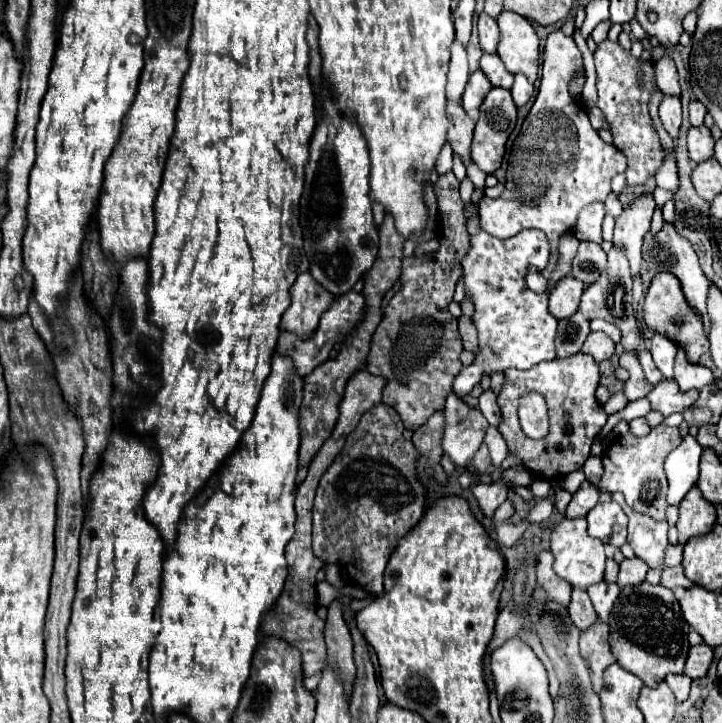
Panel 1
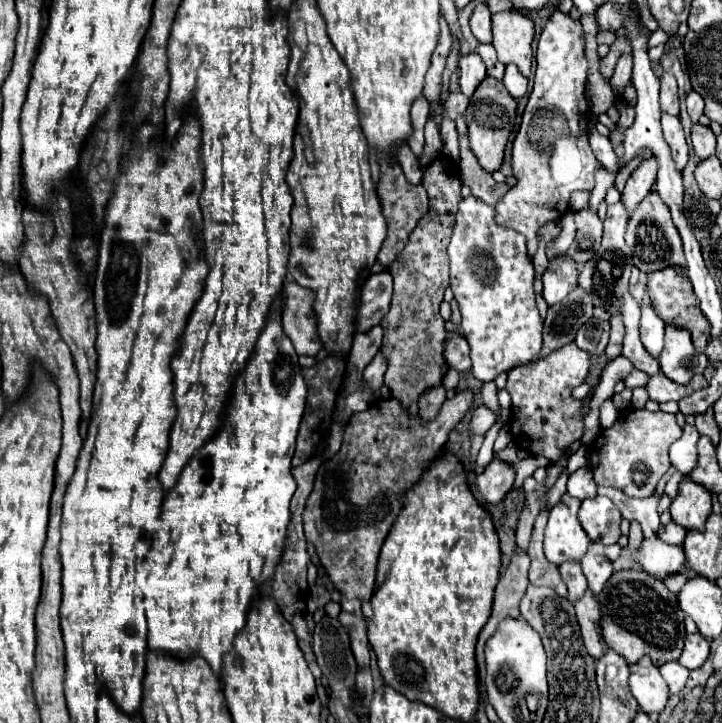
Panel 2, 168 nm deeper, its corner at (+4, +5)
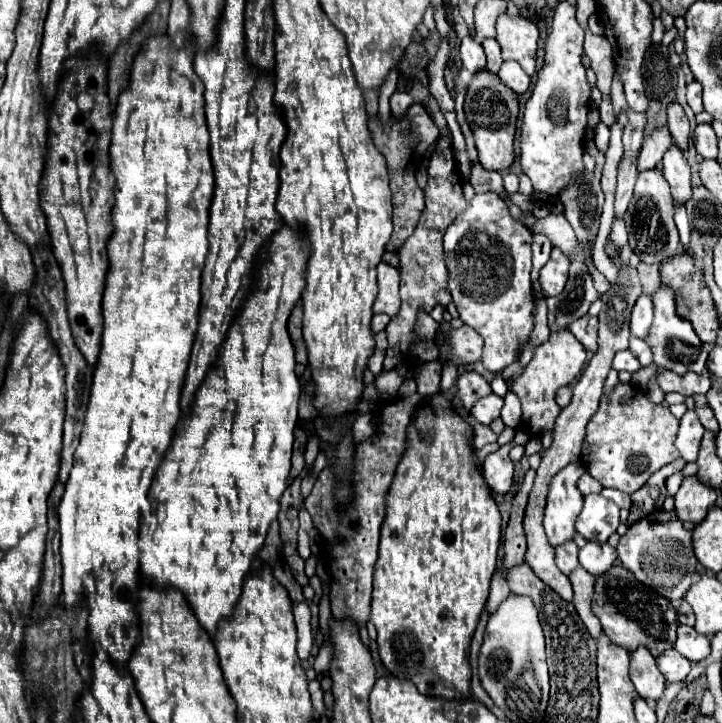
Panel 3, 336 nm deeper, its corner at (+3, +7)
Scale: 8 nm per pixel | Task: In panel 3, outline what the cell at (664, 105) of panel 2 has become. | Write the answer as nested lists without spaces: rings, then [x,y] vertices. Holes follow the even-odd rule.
[[[673,100],[673,104],[669,104],[669,108],[667,108],[667,128],[671,130],[671,136],[677,140],[679,148],[687,150],[689,120],[685,116],[685,110],[677,104],[677,100]]]

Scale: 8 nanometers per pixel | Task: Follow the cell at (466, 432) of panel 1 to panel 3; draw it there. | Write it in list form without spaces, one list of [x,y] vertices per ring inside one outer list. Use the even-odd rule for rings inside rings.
[[[489,394],[481,400],[477,400],[477,404],[471,408],[471,414],[481,422],[481,424],[491,424],[491,420],[499,418],[501,414],[501,406],[503,406],[503,398]]]

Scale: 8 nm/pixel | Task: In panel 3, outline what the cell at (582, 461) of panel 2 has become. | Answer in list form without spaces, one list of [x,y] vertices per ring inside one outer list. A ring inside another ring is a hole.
[[[575,462],[565,466],[553,476],[547,508],[545,508],[545,534],[553,548],[575,538],[575,520],[583,508],[583,496],[577,490],[577,480],[585,472],[585,466]]]

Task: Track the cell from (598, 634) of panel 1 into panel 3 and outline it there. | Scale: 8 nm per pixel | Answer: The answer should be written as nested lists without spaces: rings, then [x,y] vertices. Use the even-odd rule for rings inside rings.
[[[579,566],[575,572],[571,572],[569,580],[571,580],[573,592],[575,592],[575,594],[573,594],[573,606],[577,608],[577,614],[579,614],[579,618],[583,620],[583,624],[587,626],[589,634],[591,634],[595,640],[599,640],[599,636],[601,636],[601,624],[599,624],[597,616],[595,616],[593,610],[591,610],[595,578]]]

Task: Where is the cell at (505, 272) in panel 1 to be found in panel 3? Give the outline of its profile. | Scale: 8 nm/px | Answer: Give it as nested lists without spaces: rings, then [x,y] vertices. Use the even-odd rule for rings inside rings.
[[[493,192],[475,194],[467,208],[453,220],[453,224],[449,224],[443,238],[445,262],[449,270],[449,290],[453,302],[463,324],[471,326],[485,340],[481,362],[491,374],[503,372],[509,364],[521,358],[521,352],[535,328],[533,320],[535,300],[531,294],[531,256],[533,256],[531,240],[533,240],[531,230],[517,222],[515,218],[511,218],[507,204]]]

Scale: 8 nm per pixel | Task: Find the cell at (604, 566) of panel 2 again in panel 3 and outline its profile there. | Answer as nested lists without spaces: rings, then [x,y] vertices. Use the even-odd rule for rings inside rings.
[[[587,542],[579,550],[579,564],[591,574],[591,576],[601,576],[605,574],[617,560],[617,550],[611,548],[609,544],[593,544]]]

